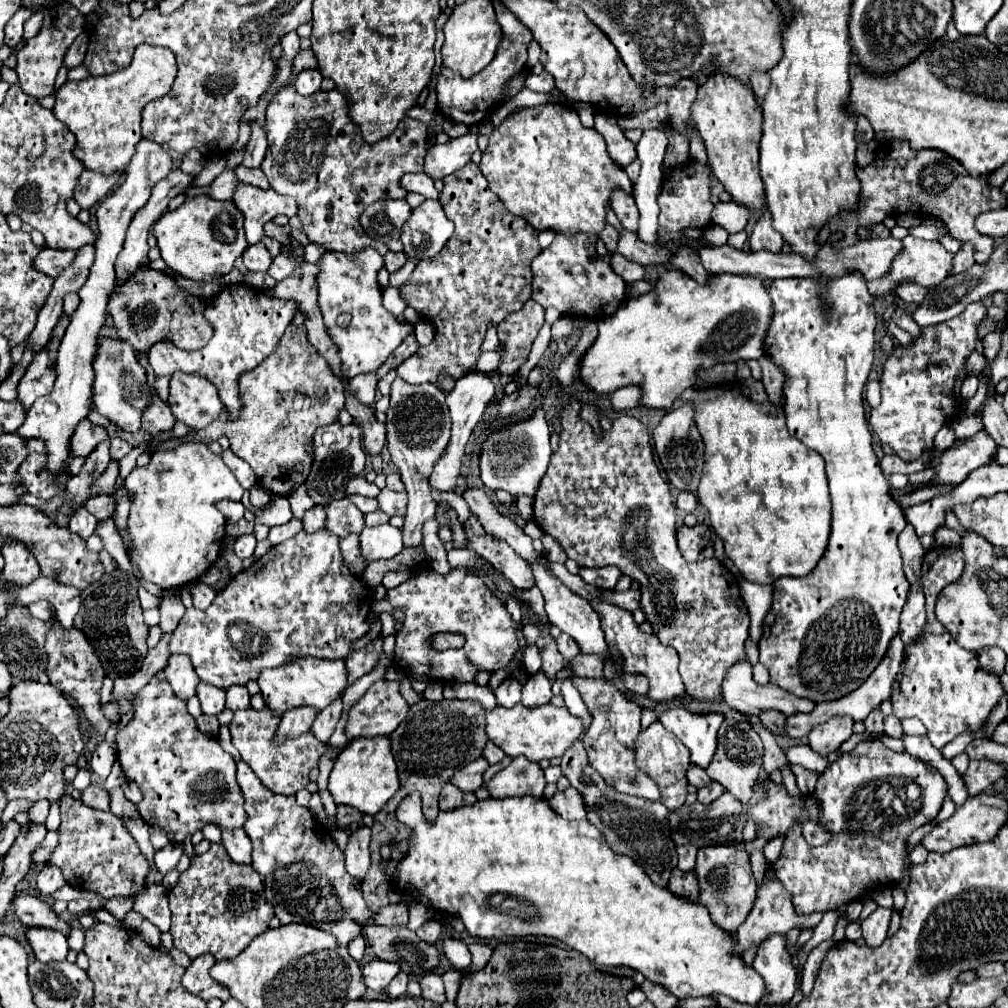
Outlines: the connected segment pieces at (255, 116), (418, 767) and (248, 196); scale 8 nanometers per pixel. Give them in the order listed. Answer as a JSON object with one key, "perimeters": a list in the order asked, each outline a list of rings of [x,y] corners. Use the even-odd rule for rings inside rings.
{"perimeters":[[[[275,91],[275,93],[266,93],[264,94],[261,98],[260,101],[258,102],[258,105],[251,107],[244,113],[242,116],[240,122],[249,122],[249,121],[256,121],[258,124],[267,132],[267,127],[266,127],[266,109],[270,103],[270,101],[273,99],[274,95],[278,91]]],[[[422,699],[420,703],[410,705],[408,719],[398,725],[398,729],[390,735],[392,741],[392,755],[398,765],[400,773],[400,789],[396,795],[380,809],[378,815],[374,815],[372,823],[372,867],[362,879],[362,893],[368,903],[368,909],[376,913],[384,905],[388,905],[388,892],[391,886],[389,878],[380,867],[380,845],[390,845],[400,839],[408,839],[408,829],[404,825],[396,825],[394,811],[400,805],[400,799],[404,799],[408,793],[418,791],[422,795],[422,809],[428,821],[434,821],[438,815],[438,797],[442,791],[442,785],[452,779],[452,775],[482,755],[482,749],[488,741],[484,733],[484,709],[478,701],[458,701],[458,699],[442,699],[438,703]],[[394,839],[394,841],[390,841]]],[[[238,183],[232,195],[236,207],[244,213],[244,229],[248,243],[260,243],[264,235],[264,225],[276,217],[296,215],[296,201],[292,197],[284,197],[274,193],[272,189],[264,191],[254,185]]]]}

